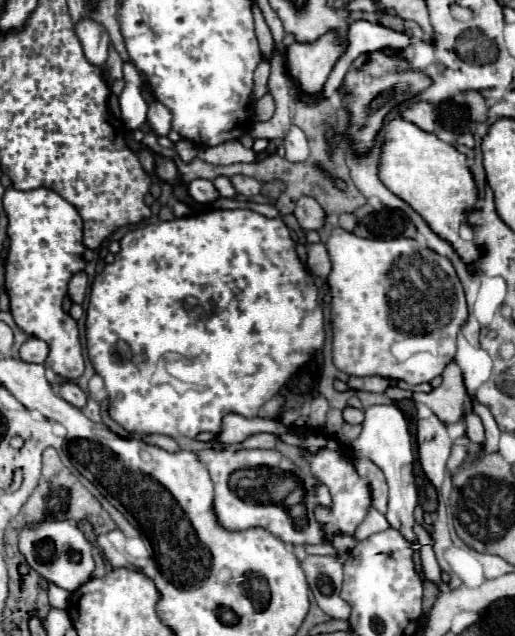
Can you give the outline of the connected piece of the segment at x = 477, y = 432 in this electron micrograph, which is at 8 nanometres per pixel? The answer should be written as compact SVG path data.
M470 408L464 410L464 436L480 446L484 444L484 426L482 426L481 419L474 414L474 410Z

